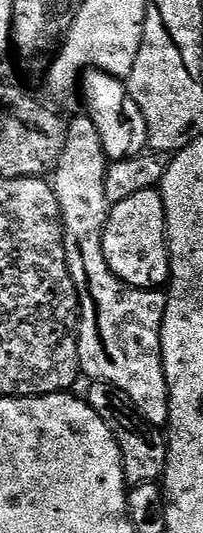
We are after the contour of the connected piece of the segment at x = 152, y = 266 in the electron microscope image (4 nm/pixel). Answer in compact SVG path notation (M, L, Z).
M159 190L134 193L134 197L126 197L126 201L111 204L108 223L104 227L104 256L112 272L130 287L160 289L169 282L172 260L168 254L168 222Z

